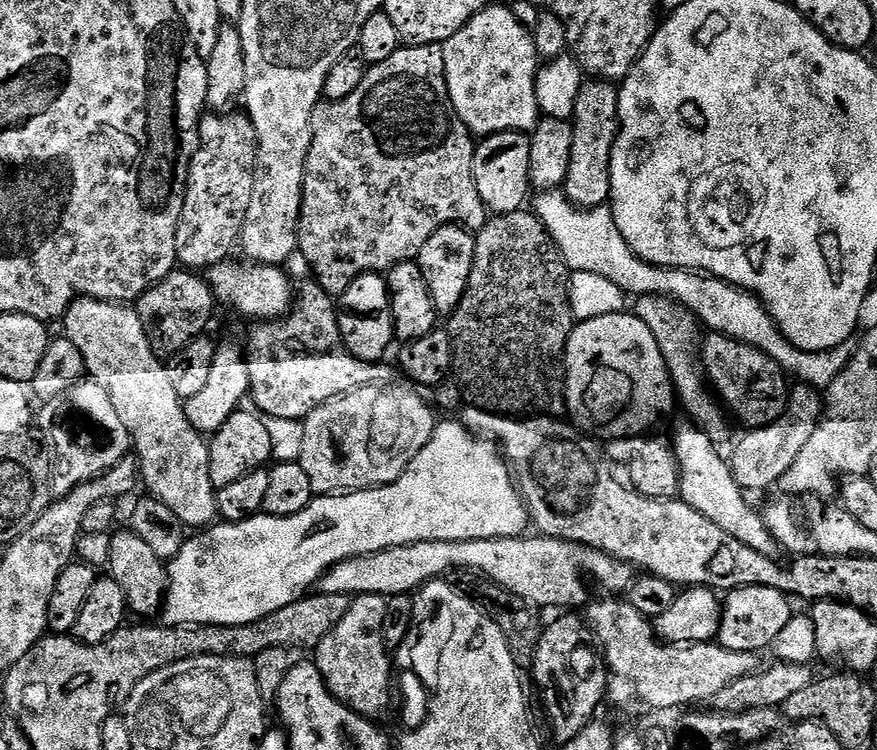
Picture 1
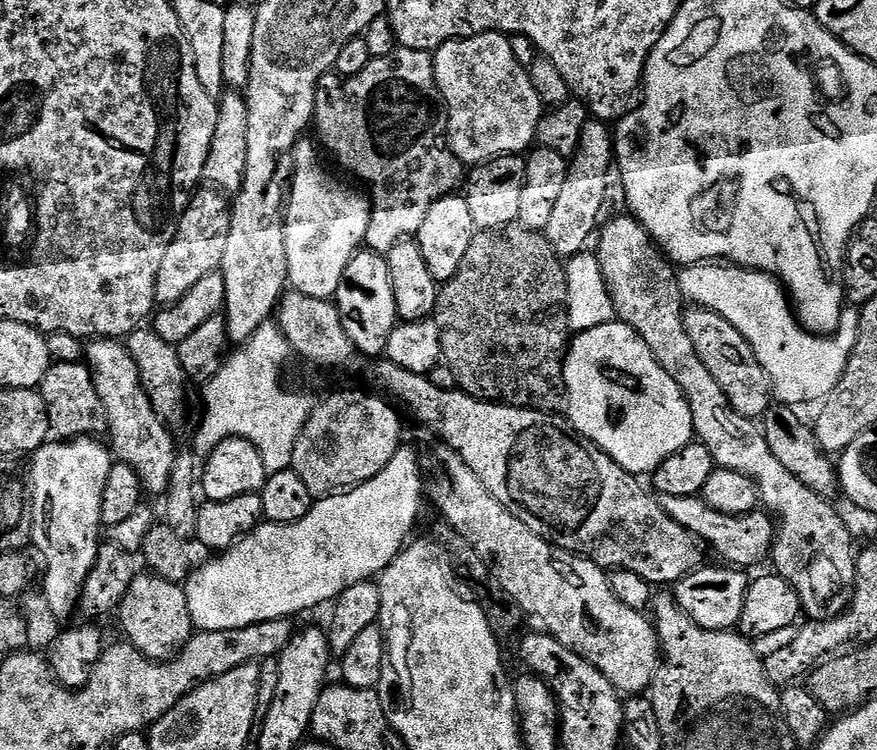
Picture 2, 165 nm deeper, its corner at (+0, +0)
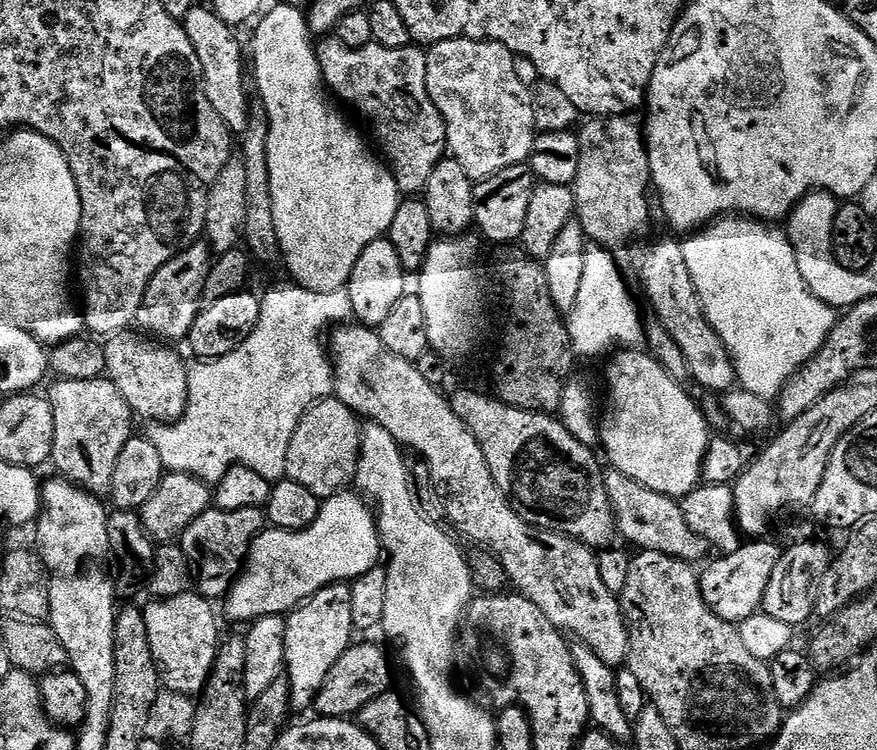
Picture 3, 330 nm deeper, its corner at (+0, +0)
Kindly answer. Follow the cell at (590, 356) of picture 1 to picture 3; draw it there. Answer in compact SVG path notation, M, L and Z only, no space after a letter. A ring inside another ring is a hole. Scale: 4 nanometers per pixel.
M647 351L639 352L613 355L613 360L604 372L604 384L608 387L608 405L605 408L603 405L602 419L598 424L599 443L604 444L604 452L615 471L638 482L643 488L649 488L651 492L683 498L701 483L700 467L704 465L704 455L708 449L710 425L698 404L680 389L683 387L673 380L655 356Z

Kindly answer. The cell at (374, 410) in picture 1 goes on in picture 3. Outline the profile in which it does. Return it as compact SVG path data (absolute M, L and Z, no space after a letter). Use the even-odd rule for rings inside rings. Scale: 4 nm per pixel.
M321 400L302 418L298 430L294 430L294 438L286 454L287 479L319 498L337 495L355 481L361 439L362 424L356 413L341 400Z

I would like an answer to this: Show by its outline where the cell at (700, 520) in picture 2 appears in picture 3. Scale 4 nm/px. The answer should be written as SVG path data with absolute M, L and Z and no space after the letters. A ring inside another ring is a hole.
M612 470L609 473L604 476L604 485L615 514L617 533L623 539L625 537L641 551L655 551L689 563L697 562L710 552L710 545L701 536L692 533L681 505L673 497L651 492L649 488L643 488L618 471Z

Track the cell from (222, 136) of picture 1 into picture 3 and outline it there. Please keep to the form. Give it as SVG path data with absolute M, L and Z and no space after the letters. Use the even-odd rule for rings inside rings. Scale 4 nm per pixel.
M202 246L185 248L179 256L153 274L144 291L142 306L138 306L136 315L135 327L141 328L145 337L156 342L187 341L190 326L194 326L196 315L202 311L204 287L210 267L207 255L209 256L207 249Z

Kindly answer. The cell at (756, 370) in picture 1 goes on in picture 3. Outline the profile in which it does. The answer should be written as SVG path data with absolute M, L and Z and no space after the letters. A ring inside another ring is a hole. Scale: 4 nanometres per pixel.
M672 240L646 245L636 256L636 272L656 311L655 319L670 334L670 338L686 358L691 379L696 379L702 387L709 388L712 392L727 393L737 383L736 367L732 365L728 351L704 319L699 300L688 296L688 283L692 279L686 270L683 247Z

